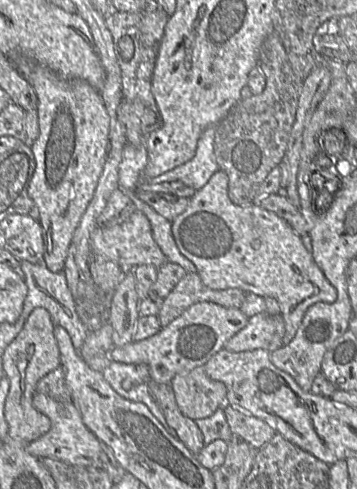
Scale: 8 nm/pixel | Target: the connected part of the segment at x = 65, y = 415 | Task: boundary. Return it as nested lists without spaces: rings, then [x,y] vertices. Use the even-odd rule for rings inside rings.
[[[34,393],[33,406],[51,421],[50,430],[25,446],[25,450],[38,459],[52,458],[64,463],[88,468],[100,460],[101,444],[86,427],[73,401],[61,402],[42,393]]]

